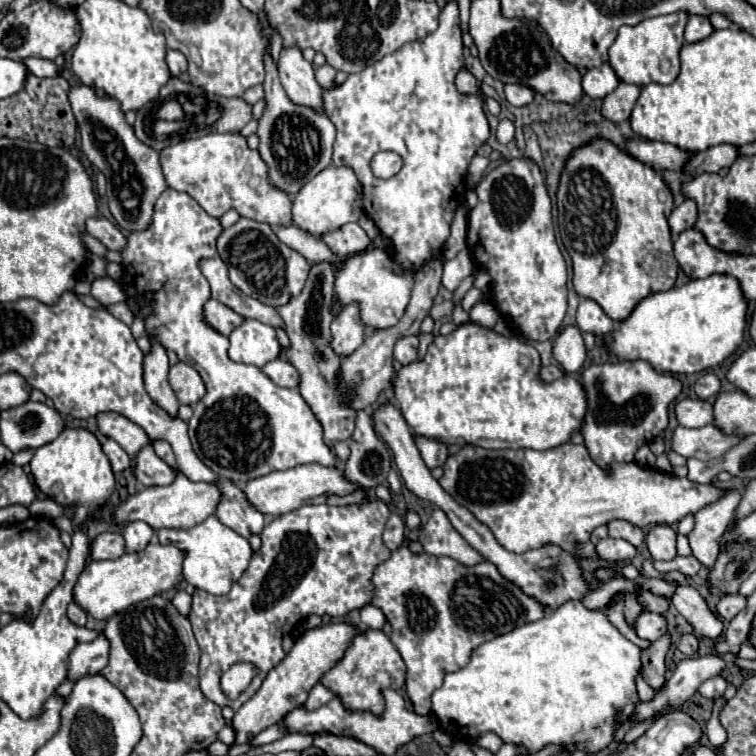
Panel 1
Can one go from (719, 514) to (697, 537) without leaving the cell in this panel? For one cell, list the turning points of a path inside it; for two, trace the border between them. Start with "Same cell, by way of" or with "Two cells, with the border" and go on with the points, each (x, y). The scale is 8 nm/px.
Same cell, by way of (708, 522)

